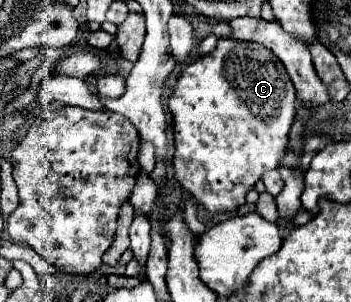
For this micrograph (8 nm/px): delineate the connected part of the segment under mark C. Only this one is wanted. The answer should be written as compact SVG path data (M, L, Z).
M218 39L214 51L184 67L168 97L174 119L174 175L178 183L208 211L236 211L246 203L246 193L262 179L264 171L278 169L288 149L288 133L296 117L296 89L282 65L264 45Z

